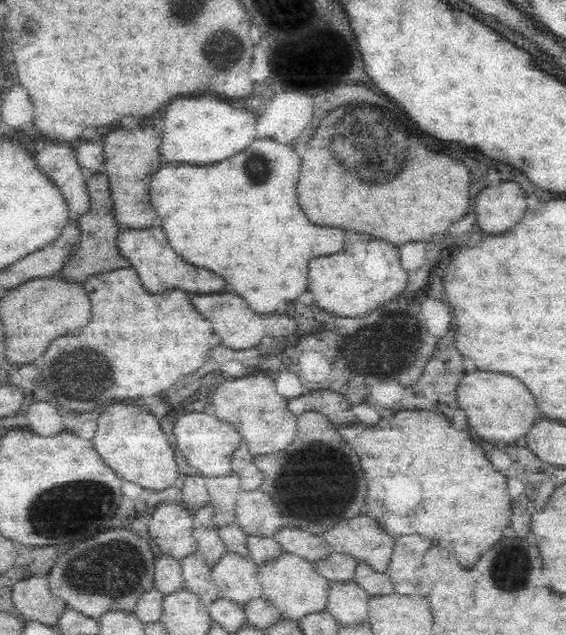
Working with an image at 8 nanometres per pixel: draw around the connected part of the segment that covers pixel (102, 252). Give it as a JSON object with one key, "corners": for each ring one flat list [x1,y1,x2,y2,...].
{"corners":[[101,172,94,175,86,175,83,185,87,189,87,198,89,199,88,210,81,214,77,213,73,224,73,238,69,246,65,248,61,268,57,268,51,277,62,279,71,284,82,284,87,276,99,272,105,272,127,266,125,258,117,252,115,248,115,234,120,232,120,228,113,223,109,210,109,191,107,191,107,179,101,175]]}

